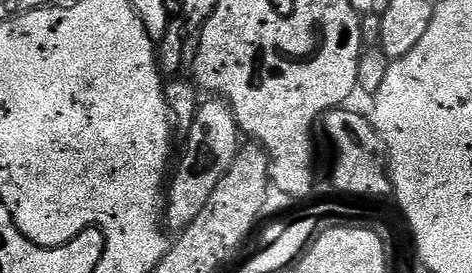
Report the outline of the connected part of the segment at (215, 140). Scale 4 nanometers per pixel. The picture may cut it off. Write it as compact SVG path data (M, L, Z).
M215 96L207 100L209 102L204 100L199 103L189 136L182 142L184 155L177 166L175 163L174 173L166 190L166 226L172 232L184 230L198 216L198 212L206 208L206 200L210 200L214 188L218 188L222 176L230 172L230 164L234 164L242 145L240 126L228 103Z

